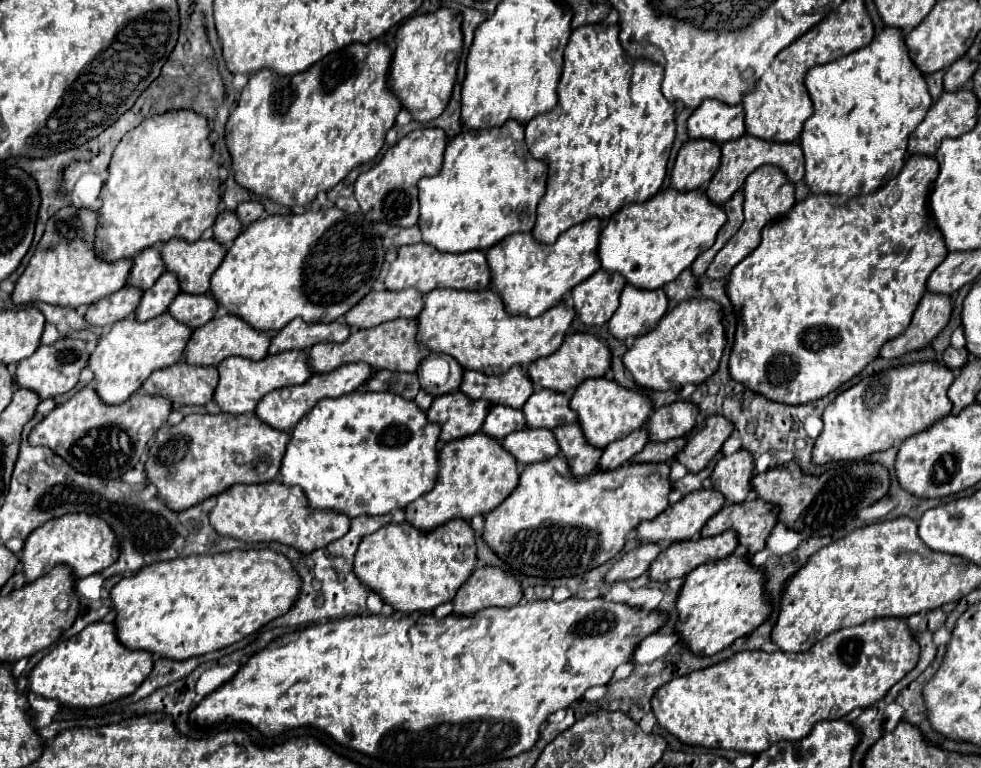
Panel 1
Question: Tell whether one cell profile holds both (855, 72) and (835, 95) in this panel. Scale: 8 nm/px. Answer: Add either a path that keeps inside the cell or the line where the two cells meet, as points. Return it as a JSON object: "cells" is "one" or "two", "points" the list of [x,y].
{"cells":"one","points":[[844,83]]}

